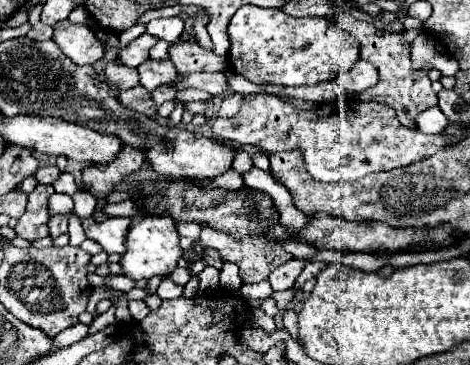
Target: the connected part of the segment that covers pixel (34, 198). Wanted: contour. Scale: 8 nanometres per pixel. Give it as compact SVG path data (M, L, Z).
M38 184L30 194L28 194L28 206L26 206L26 212L22 214L22 218L18 220L16 224L16 234L22 236L22 238L32 238L38 240L38 238L46 238L48 236L48 198L54 194L54 188L52 186L46 186L46 184Z

